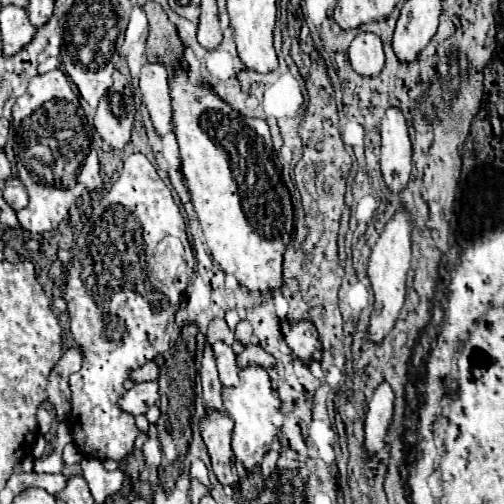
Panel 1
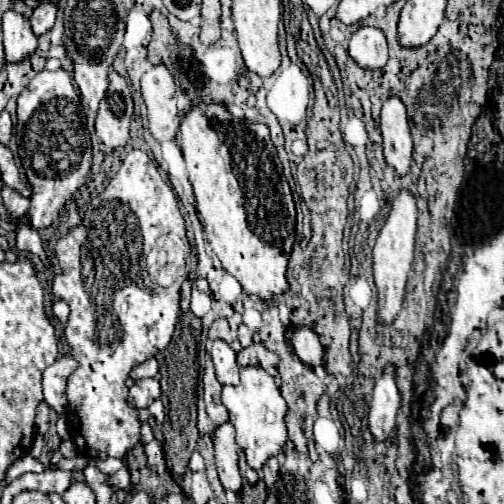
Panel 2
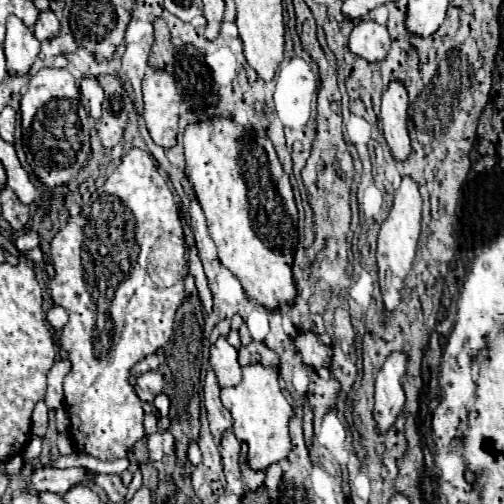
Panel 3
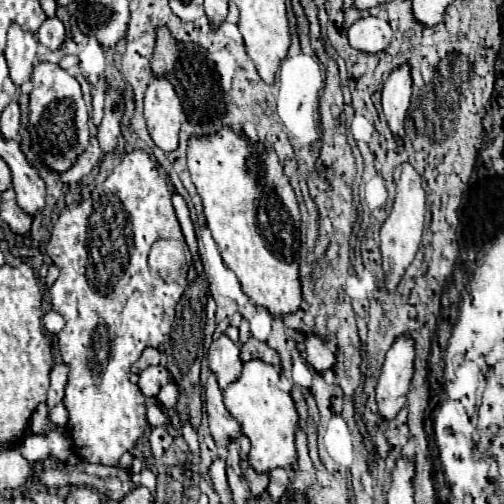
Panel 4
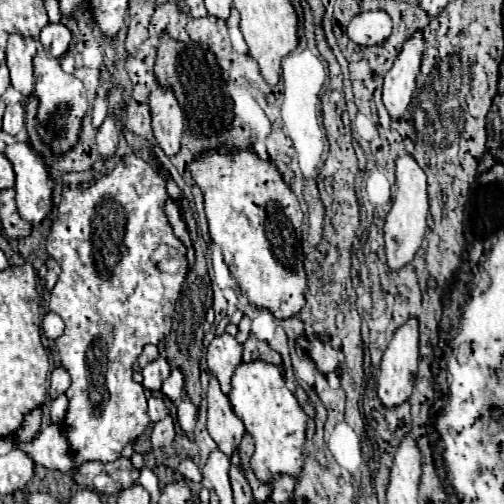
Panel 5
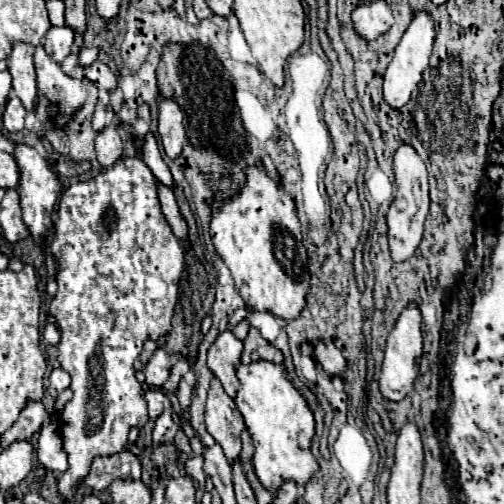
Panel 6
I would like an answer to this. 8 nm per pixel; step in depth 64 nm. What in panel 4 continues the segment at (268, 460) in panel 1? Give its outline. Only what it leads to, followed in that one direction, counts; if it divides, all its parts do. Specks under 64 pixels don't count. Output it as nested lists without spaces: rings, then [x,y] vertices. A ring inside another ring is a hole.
[[[276,468],[276,470],[272,470],[272,472],[270,472],[268,494],[272,496],[272,500],[274,500],[274,502],[278,502],[278,500],[282,498],[282,494],[284,494],[284,492],[286,492],[286,488],[288,488],[288,484],[290,484],[290,476],[288,476],[288,472],[286,472],[286,470]]]

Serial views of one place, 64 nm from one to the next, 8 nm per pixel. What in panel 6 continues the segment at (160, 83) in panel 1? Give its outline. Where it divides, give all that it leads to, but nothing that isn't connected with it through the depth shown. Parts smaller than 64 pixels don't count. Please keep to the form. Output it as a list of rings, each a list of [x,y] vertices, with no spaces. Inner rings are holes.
[[[160,98],[158,104],[158,134],[164,146],[164,152],[174,160],[180,156],[184,144],[186,144],[186,132],[184,132],[184,116],[182,110],[174,100]]]

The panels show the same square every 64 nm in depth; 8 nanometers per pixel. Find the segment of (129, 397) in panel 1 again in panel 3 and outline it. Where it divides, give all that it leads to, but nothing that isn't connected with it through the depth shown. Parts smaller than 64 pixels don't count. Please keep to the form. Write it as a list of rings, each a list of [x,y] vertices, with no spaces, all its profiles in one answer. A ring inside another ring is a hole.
[[[150,370],[150,372],[142,374],[142,376],[138,376],[134,388],[136,388],[136,394],[140,396],[140,400],[152,402],[152,400],[162,392],[162,388],[164,388],[164,378],[162,378],[160,372]]]

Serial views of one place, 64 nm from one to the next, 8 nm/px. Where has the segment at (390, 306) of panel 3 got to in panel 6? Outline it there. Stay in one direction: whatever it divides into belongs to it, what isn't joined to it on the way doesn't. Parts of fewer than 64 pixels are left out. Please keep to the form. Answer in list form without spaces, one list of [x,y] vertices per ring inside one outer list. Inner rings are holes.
[[[400,144],[394,154],[394,174],[396,174],[396,198],[388,210],[388,242],[390,252],[396,262],[408,260],[422,240],[424,220],[428,216],[428,172],[422,158],[410,144]]]

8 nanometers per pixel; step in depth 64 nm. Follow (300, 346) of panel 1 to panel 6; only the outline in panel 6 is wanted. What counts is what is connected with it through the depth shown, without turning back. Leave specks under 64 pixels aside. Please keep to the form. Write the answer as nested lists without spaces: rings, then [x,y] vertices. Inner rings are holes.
[[[316,342],[314,346],[314,354],[316,354],[316,360],[320,362],[320,366],[330,374],[330,376],[338,376],[346,370],[346,358],[342,354],[342,350],[338,350],[332,342],[326,344],[326,342]]]

